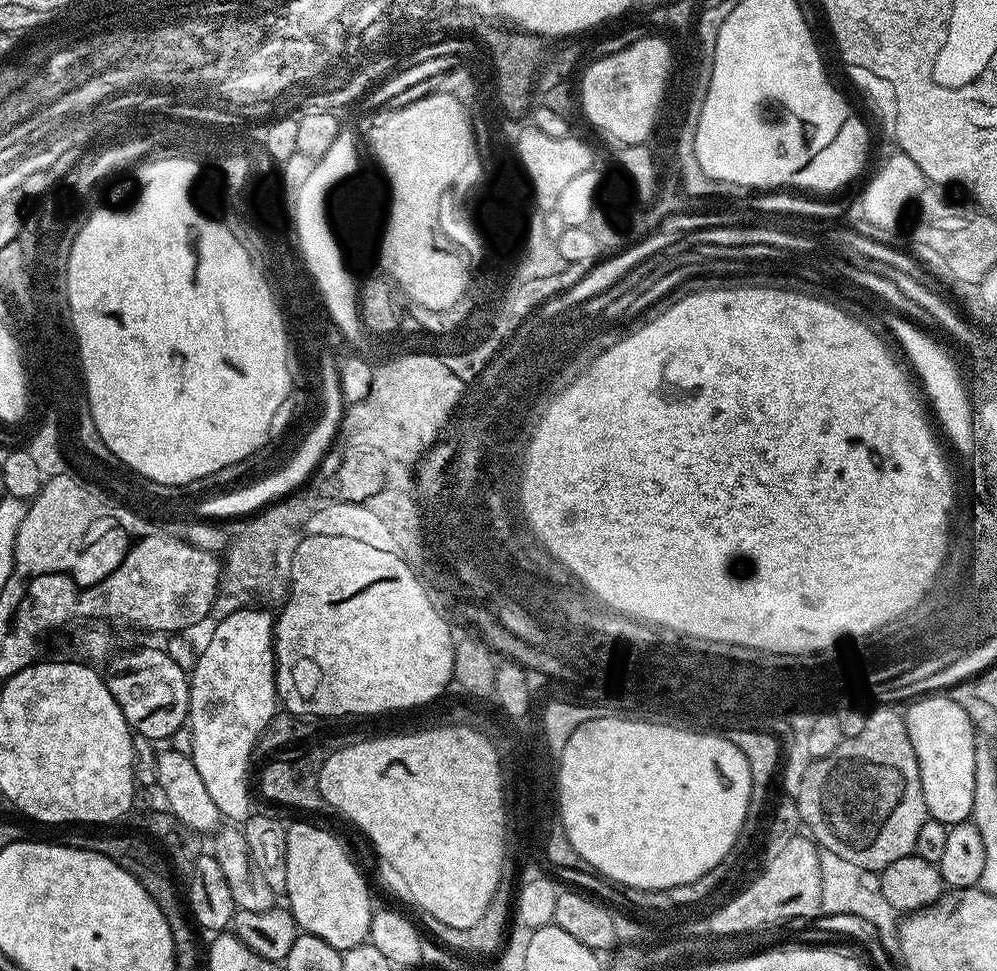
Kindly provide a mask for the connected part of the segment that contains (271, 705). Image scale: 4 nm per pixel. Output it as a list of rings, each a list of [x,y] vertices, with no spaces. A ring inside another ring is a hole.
[[[260,606],[239,608],[234,614],[217,620],[214,638],[206,650],[198,653],[190,669],[186,724],[194,738],[191,758],[221,817],[234,824],[244,823],[253,811],[252,796],[248,793],[248,759],[254,756],[260,735],[278,711],[274,616],[268,612],[271,611]]]

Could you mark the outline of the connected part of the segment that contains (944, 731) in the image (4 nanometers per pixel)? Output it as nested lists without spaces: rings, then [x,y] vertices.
[[[929,694],[913,699],[903,713],[906,730],[910,734],[910,746],[918,758],[918,770],[922,778],[922,794],[931,819],[946,825],[963,824],[972,815],[974,806],[974,754],[978,733],[970,722],[970,714],[958,706],[948,694]]]

